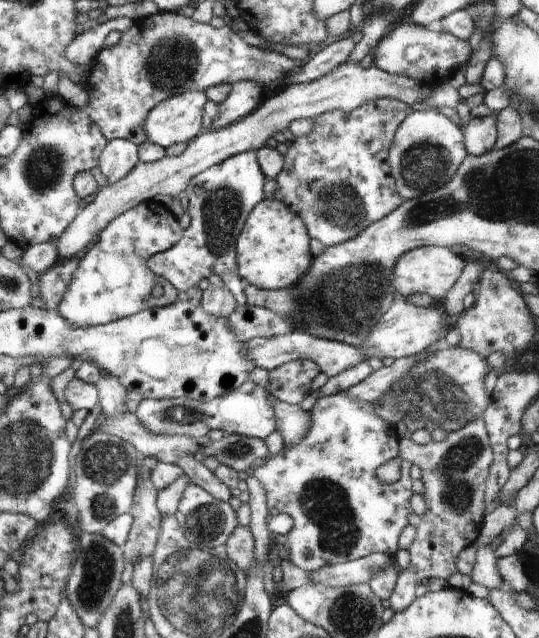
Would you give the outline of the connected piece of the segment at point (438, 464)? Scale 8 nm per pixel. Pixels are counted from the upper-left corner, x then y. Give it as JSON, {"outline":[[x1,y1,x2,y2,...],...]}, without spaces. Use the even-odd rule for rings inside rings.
{"outline":[[482,418,471,421,463,428,448,435,442,442,429,441,426,445,415,444,408,436,400,438,400,457,421,470,425,485,424,498,427,510,416,528,410,552,410,568,417,584,429,578,448,578,457,572,457,556,479,536,485,515,485,483,493,464,488,430]]}

